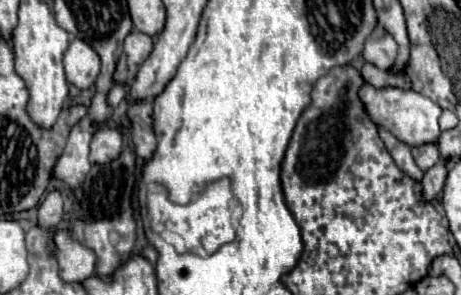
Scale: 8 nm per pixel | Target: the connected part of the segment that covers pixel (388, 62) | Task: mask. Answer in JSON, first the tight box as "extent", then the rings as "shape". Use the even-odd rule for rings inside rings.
{"extent":[363,24,397,70],"shape":[[[377,24],[373,34],[365,40],[363,58],[381,70],[389,70],[393,66],[397,58],[397,42],[381,24]]]}

